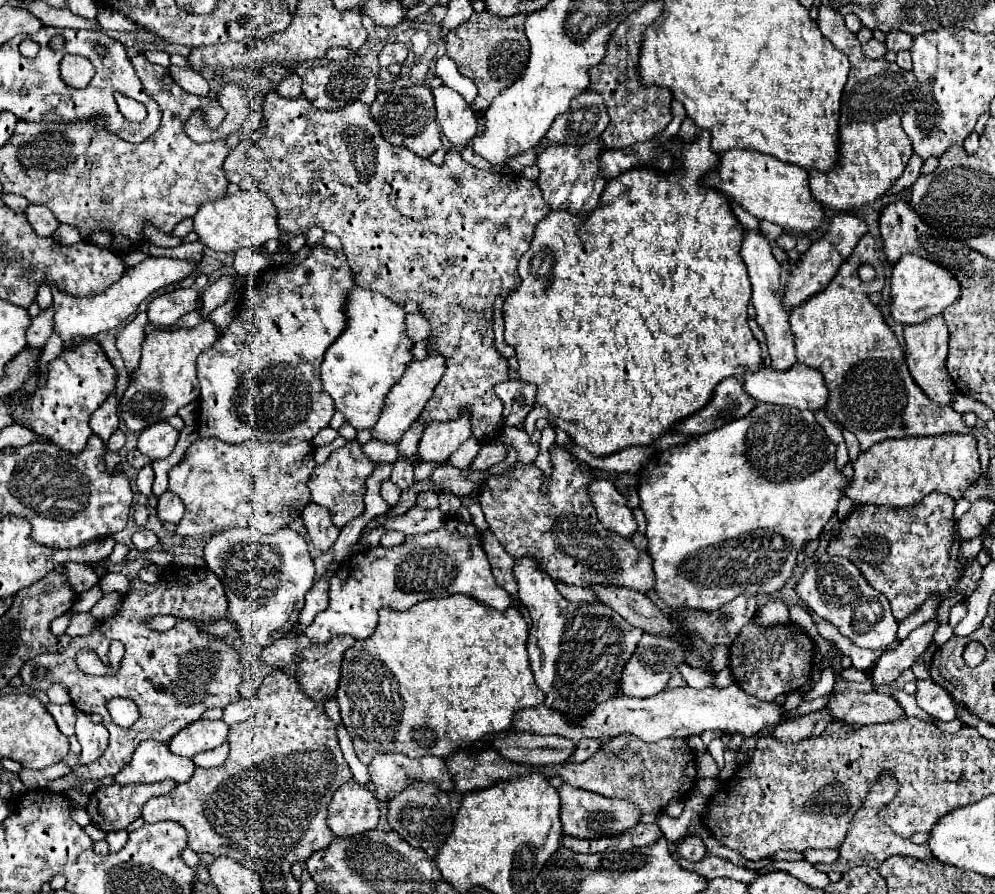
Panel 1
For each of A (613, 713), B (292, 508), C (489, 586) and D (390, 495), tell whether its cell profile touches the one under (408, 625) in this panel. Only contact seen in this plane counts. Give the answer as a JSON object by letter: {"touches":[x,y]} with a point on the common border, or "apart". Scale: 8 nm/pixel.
{"A":{"touches":[522,709]},"B":"apart","C":{"touches":[431,599]},"D":"apart"}

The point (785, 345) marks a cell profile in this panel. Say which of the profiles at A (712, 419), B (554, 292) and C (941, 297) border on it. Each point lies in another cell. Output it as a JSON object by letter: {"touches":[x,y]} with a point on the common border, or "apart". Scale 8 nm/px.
{"A":"apart","B":{"touches":[746,265]},"C":"apart"}

